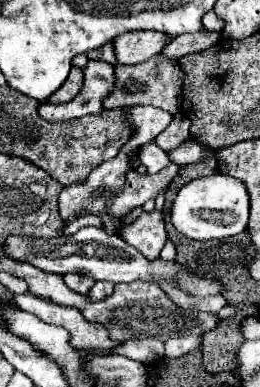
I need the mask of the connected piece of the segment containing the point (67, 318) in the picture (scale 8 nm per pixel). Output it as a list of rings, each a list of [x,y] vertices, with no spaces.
[[[22,294],[18,296],[16,304],[20,310],[26,310],[34,316],[38,316],[46,324],[62,326],[70,332],[70,344],[78,350],[112,350],[120,346],[122,342],[114,342],[104,326],[98,326],[98,322],[86,320],[80,310],[72,306],[60,306],[52,300],[34,296],[34,294]]]

